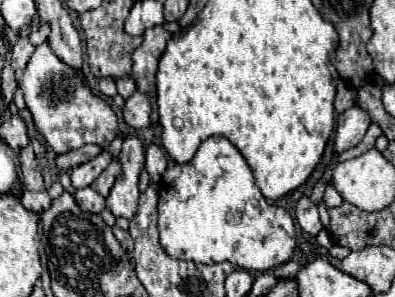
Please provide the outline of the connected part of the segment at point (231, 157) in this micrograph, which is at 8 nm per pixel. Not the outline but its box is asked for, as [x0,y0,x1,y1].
[159,136,297,272]

